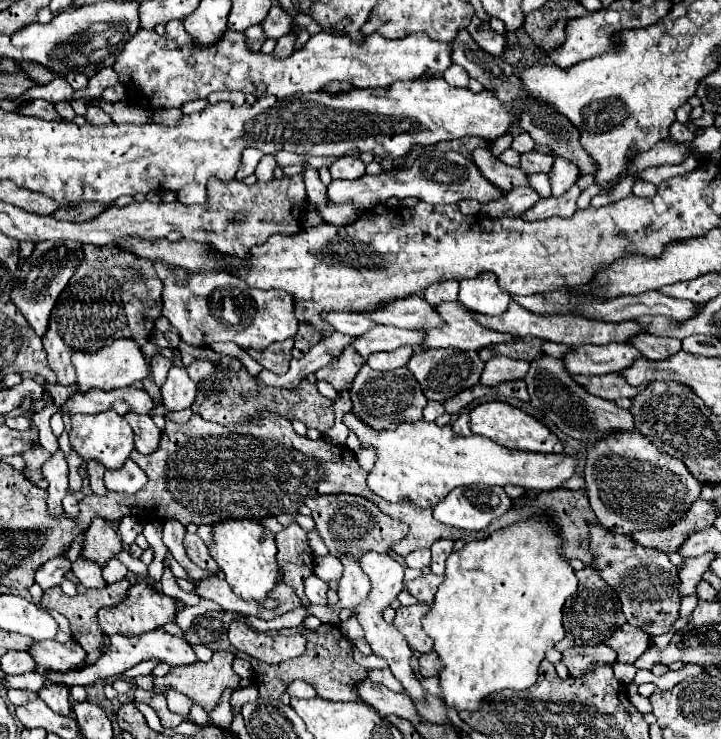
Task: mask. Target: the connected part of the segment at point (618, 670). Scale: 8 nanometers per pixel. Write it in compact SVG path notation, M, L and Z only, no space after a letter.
M617 662L613 670L619 682L627 685L632 681L638 669L633 664Z

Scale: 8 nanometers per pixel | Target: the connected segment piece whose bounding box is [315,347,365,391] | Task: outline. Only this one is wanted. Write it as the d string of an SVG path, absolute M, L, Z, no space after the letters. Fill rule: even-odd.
M345 347L339 357L333 357L329 365L315 371L315 377L331 383L337 391L345 391L345 383L353 383L363 363L365 359L353 347Z

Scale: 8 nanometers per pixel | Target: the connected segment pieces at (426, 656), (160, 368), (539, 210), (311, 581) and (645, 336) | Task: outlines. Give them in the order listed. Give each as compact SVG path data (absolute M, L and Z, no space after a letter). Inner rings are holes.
M433 651L431 653L423 653L419 657L419 673L421 673L421 677L433 677L433 675L437 675L439 667L441 667L439 659L433 655Z
M157 353L157 355L153 355L153 357L151 357L153 379L155 379L155 383L157 383L157 385L161 385L161 383L165 381L167 373L171 367L173 367L173 361L171 361L171 359L167 359L167 357L163 357L161 353Z
M573 185L567 193L561 197L547 197L541 199L535 207L527 209L523 215L519 215L525 221L539 221L539 219L549 219L549 217L571 217L577 211L577 197L581 195L581 189Z
M311 575L305 579L305 595L311 603L315 605L325 605L327 603L327 583L321 581L317 575Z
M639 333L639 335L631 337L627 343L633 345L643 357L653 359L653 361L667 359L669 355L673 355L673 353L677 353L681 349L679 339L657 337L657 335L649 335L649 333Z

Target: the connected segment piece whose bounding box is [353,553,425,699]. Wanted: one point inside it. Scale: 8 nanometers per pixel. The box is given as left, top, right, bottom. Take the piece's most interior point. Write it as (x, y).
(386, 574)

